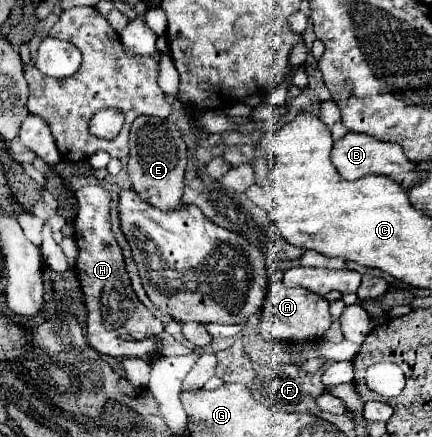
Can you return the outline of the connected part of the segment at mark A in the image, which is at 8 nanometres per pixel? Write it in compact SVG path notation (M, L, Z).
M269 265L269 289L267 299L261 315L261 331L265 337L279 339L279 341L301 341L301 339L321 339L331 325L329 317L329 303L319 295L311 293L305 287L285 287L281 283L281 267Z

